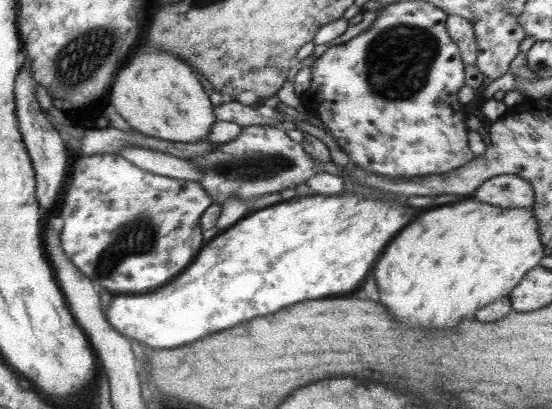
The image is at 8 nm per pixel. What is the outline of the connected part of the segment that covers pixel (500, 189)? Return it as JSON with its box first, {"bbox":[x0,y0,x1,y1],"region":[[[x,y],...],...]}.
{"bbox":[470,175,534,209],"region":[[[497,175],[483,181],[470,197],[481,203],[505,209],[525,207],[531,209],[534,193],[527,181],[515,175]]]}

